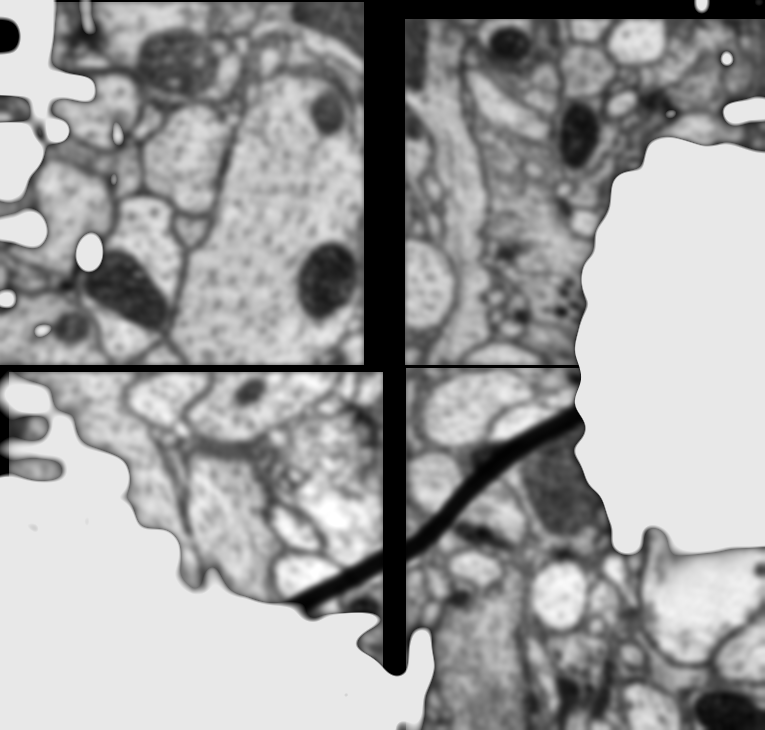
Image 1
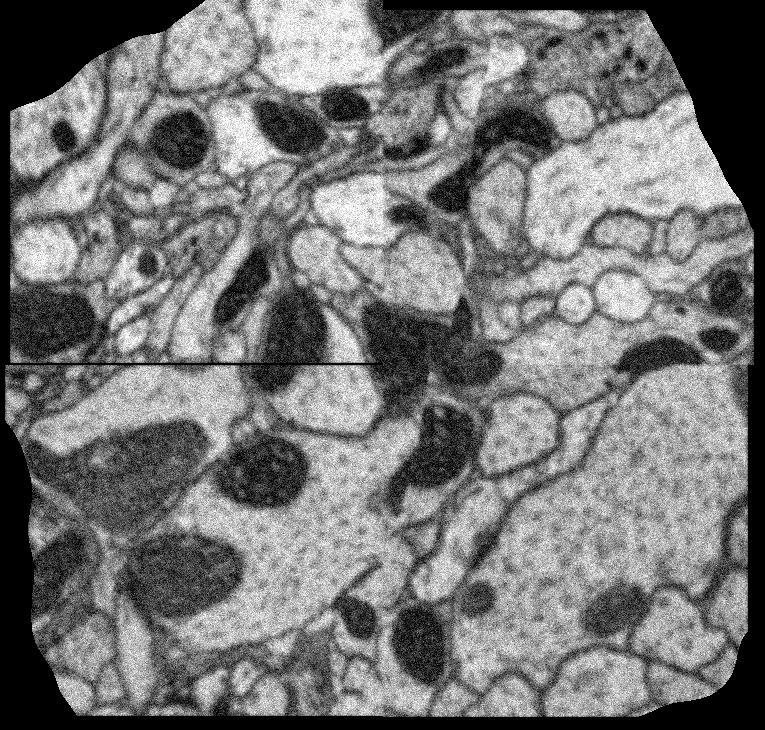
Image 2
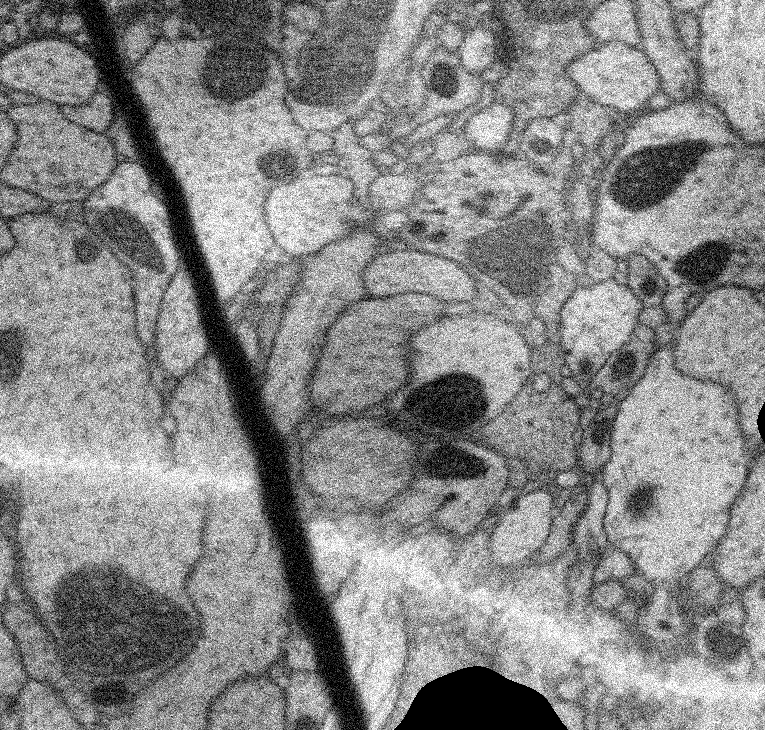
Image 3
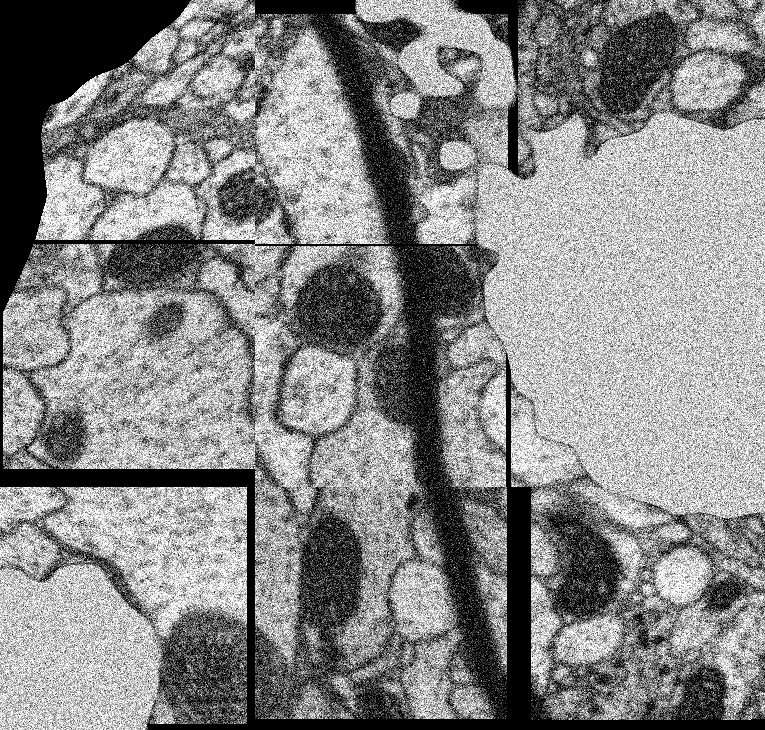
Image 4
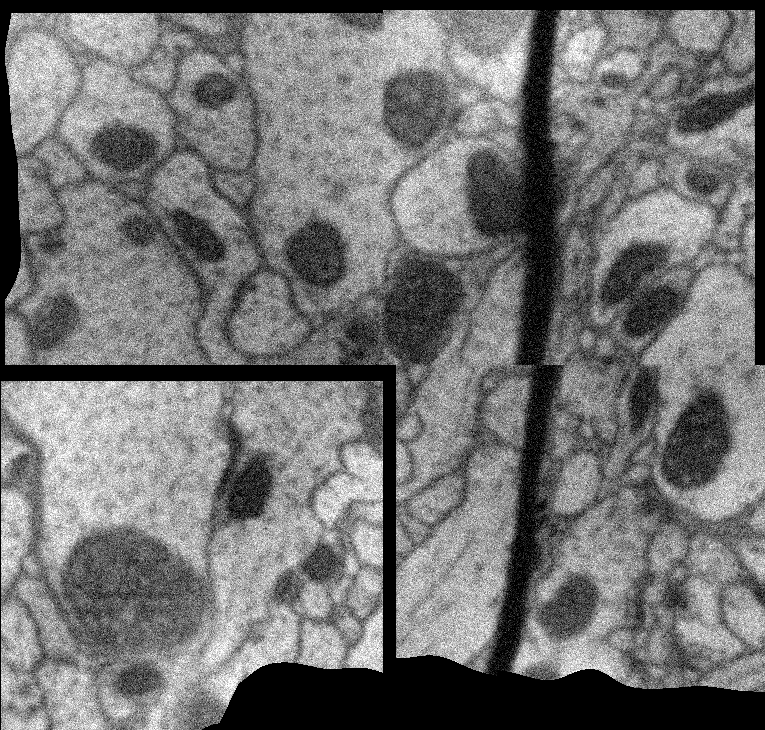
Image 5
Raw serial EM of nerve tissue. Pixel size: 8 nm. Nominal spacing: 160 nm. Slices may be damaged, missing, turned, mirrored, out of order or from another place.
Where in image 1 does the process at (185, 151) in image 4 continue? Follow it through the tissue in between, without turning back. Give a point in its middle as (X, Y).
(123, 166)

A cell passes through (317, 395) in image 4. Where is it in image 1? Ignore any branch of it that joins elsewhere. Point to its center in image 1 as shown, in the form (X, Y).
(162, 397)

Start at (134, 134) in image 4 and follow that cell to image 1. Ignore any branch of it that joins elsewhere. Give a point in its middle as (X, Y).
(101, 108)

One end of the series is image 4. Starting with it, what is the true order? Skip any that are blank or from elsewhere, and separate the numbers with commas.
4, 2, 5, 3, 1

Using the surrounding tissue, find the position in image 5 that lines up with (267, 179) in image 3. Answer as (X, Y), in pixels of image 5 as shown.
(395, 147)

